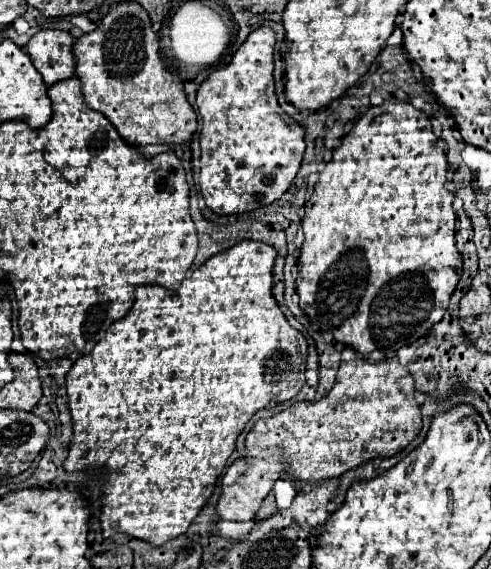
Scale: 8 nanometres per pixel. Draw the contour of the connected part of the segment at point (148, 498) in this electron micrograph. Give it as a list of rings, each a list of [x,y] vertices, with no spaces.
[[[242,241],[240,245],[236,245],[236,249],[228,249],[228,253],[218,253],[216,257],[210,257],[200,269],[192,271],[192,275],[186,277],[184,283],[174,291],[158,287],[158,285],[136,287],[136,301],[132,309],[128,311],[128,315],[120,321],[114,321],[106,337],[92,349],[92,353],[78,357],[78,361],[72,365],[66,377],[66,389],[68,389],[68,407],[74,421],[74,435],[72,435],[68,457],[64,461],[64,469],[68,473],[96,469],[96,467],[110,469],[110,477],[104,477],[102,515],[100,515],[102,535],[106,539],[114,533],[126,533],[134,539],[142,539],[160,547],[166,541],[186,533],[192,519],[200,513],[200,509],[212,495],[216,479],[220,477],[226,465],[226,459],[232,455],[236,447],[238,435],[242,433],[246,423],[252,419],[252,415],[260,411],[262,407],[268,407],[272,401],[276,405],[290,401],[302,389],[308,345],[302,333],[298,333],[286,321],[276,299],[272,297],[274,259],[276,259],[276,251],[270,245],[264,245],[260,241]]]

